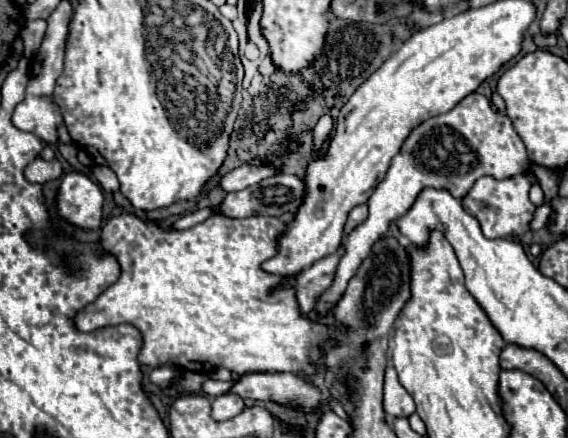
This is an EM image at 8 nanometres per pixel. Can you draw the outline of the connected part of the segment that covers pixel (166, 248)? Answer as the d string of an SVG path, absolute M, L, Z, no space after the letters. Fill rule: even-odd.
M126 213L126 215L118 215L118 217L110 217L108 219L108 237L102 235L100 239L100 251L106 253L106 255L112 255L116 257L118 265L120 265L120 277L116 283L112 283L108 289L104 289L96 301L92 301L90 305L86 305L84 309L80 309L76 315L74 315L74 325L78 331L82 333L90 333L94 329L100 329L100 327L108 327L108 325L120 325L120 323L132 323L134 327L140 329L142 333L142 349L138 353L138 363L140 365L146 365L146 367L162 367L162 365L174 365L178 369L186 369L186 371L198 371L198 373L204 373L204 375L210 375L212 371L220 369L220 367L226 367L228 371L236 373L236 375L244 375L244 373L256 373L256 371L262 371L262 373L276 373L276 371L292 371L292 373L300 373L300 371L306 371L306 373L316 373L318 369L322 369L322 363L318 361L318 355L320 355L320 343L324 343L328 339L328 333L326 333L326 327L322 327L320 323L314 323L310 321L308 317L300 317L300 311L298 311L298 305L296 305L296 297L294 297L294 291L292 291L292 285L284 285L280 277L276 275L270 275L270 273L264 273L262 271L262 263L270 257L276 255L276 239L278 235L284 231L284 223L278 221L276 217L248 217L248 219L230 219L230 217L224 217L224 215L212 215L208 217L206 221L190 227L190 229L184 229L184 231L178 231L178 229L168 229L168 227L162 227L158 223L152 223L152 221L142 221L138 219L136 215L132 213ZM270 289L276 289L274 293L268 293Z

